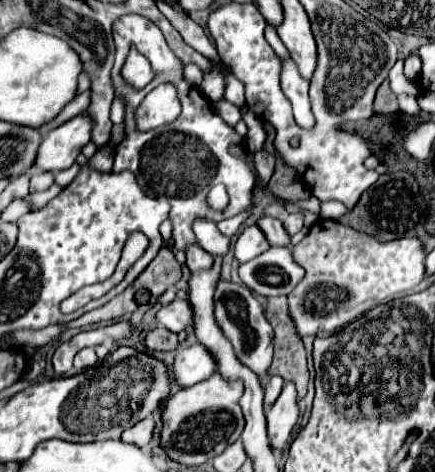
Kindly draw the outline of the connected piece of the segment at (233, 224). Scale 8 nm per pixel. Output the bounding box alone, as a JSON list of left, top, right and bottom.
[219,207,251,237]

